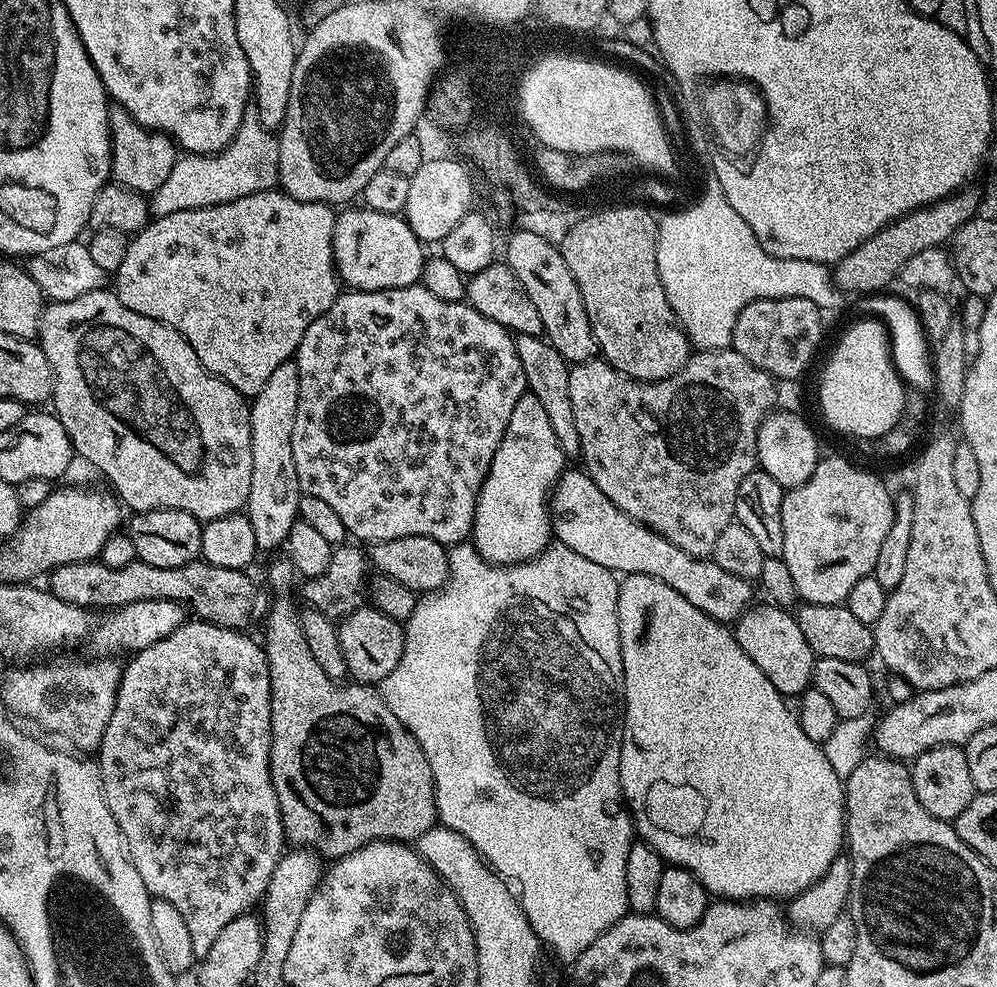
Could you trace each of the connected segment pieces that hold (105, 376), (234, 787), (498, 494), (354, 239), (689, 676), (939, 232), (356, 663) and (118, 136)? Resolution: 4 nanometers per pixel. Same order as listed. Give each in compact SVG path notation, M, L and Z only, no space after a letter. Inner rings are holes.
M101 290L82 294L82 298L49 303L40 315L38 343L52 367L53 385L50 404L54 409L54 415L62 422L70 438L73 453L79 459L81 456L86 463L93 464L112 483L111 491L127 511L129 508L129 513L150 510L186 510L186 514L194 514L194 518L207 522L240 512L247 505L250 494L250 470L254 466L254 454L250 454L249 401L223 378L206 371L202 362L198 362L198 354L194 354L190 342L186 342L186 338L178 334L178 330L154 318L146 318L146 314L137 314L134 310L130 310L130 306L122 306L115 291Z
M192 618L181 628L174 630L174 634L166 634L166 638L146 646L146 650L135 653L129 659L132 661L123 665L114 702L114 714L110 714L110 722L106 722L106 734L102 734L102 742L98 749L100 785L104 791L106 806L110 806L114 822L118 822L118 830L124 840L128 858L132 861L134 870L138 870L138 875L142 877L148 895L170 902L170 906L174 906L174 910L182 914L190 930L190 943L194 946L197 958L203 958L208 953L210 946L214 946L214 941L218 939L218 934L222 934L224 927L234 922L234 918L251 913L255 909L252 907L255 904L257 907L263 901L271 875L286 853L284 823L270 778L270 670L263 647L244 635L248 634L210 624L207 620Z
M525 394L518 398L514 414L510 414L506 434L494 454L494 462L490 462L490 470L478 494L470 540L481 558L492 564L521 564L523 560L532 560L549 547L553 539L550 493L564 471L566 457L553 427L550 426L550 418L542 407L542 402L538 402L538 398L531 394Z
M349 207L336 218L332 249L337 273L349 289L358 292L377 292L421 283L426 261L425 245L410 230L400 214L382 214L373 208Z
M646 574L624 576L620 580L616 613L624 667L620 795L630 813L635 835L649 844L669 865L690 870L707 892L721 900L780 902L807 890L811 884L818 882L818 878L822 878L822 874L826 874L826 870L830 870L846 844L844 781L834 774L830 762L826 762L823 747L810 742L810 738L802 734L802 726L797 722L789 701L774 690L774 686L770 686L770 678L766 678L766 674L762 674L762 670L758 670L754 661L742 651L742 646L738 646L733 629L710 618L710 614L698 610L698 606L686 602L686 598L682 598L678 590L670 590L666 582L658 582L658 578L650 578Z
M961 190L939 200L937 204L930 204L923 208L916 208L904 216L899 216L892 223L887 224L878 234L874 234L862 246L858 246L846 258L836 261L834 265L834 279L841 292L851 294L876 294L887 286L891 280L899 277L902 266L919 254L921 250L930 250L947 245L952 236L967 220L977 215L980 196L976 192Z
M371 606L355 608L349 616L339 621L336 634L346 658L348 676L357 684L376 686L383 682L398 666L404 649L404 624L382 614Z
M115 102L108 106L108 125L112 143L111 179L135 192L151 194L157 192L166 182L170 170L174 170L178 159L176 143L164 132L152 132L142 126L126 109Z

